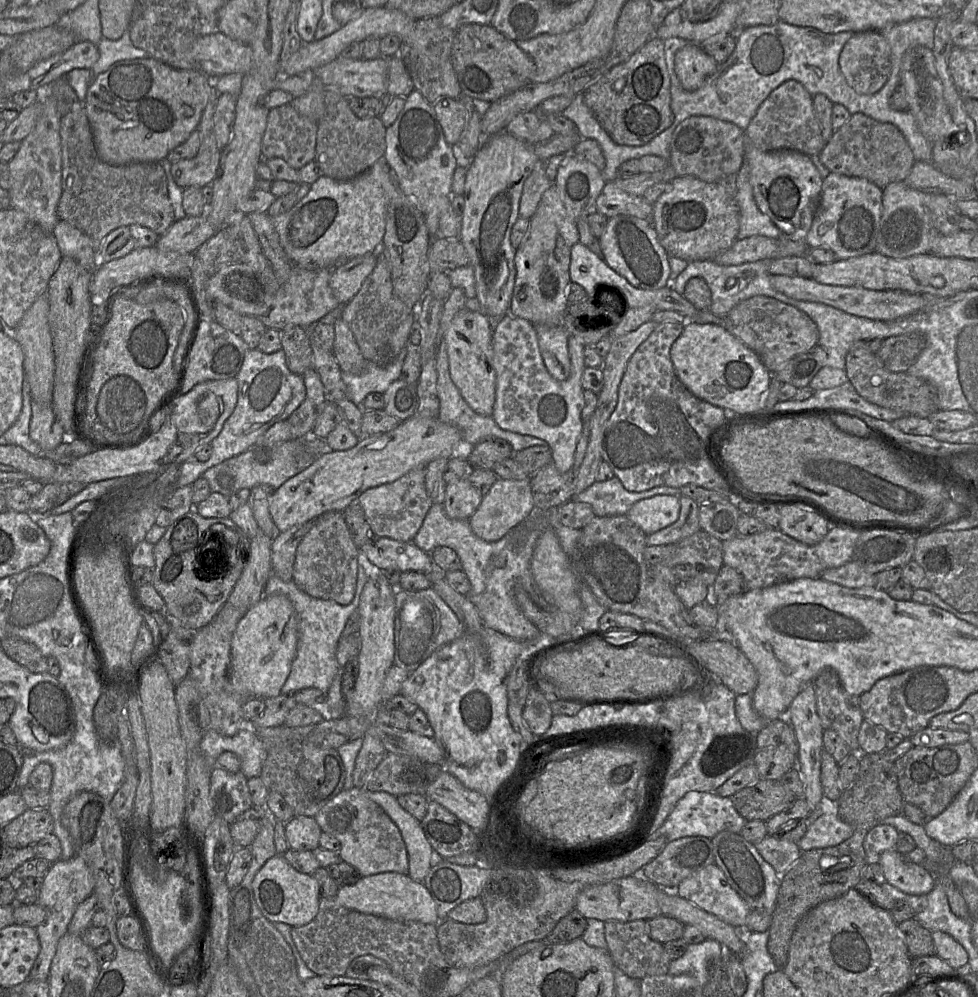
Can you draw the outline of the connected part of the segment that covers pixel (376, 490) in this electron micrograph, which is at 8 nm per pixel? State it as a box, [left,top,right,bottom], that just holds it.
[358,467,433,542]

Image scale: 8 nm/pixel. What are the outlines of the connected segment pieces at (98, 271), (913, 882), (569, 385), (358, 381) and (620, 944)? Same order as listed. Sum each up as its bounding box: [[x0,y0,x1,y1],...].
[[89,245,194,303],[877,849,936,895],[492,314,585,471],[341,346,407,407],[604,919,671,980]]

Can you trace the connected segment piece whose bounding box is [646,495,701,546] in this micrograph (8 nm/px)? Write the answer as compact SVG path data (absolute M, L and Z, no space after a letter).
M684 495L680 497L680 504L678 519L664 529L647 534L647 546L675 544L701 530L699 521L700 505Z

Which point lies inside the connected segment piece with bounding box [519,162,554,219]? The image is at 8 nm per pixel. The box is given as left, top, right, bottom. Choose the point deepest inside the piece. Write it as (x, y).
(537, 183)

